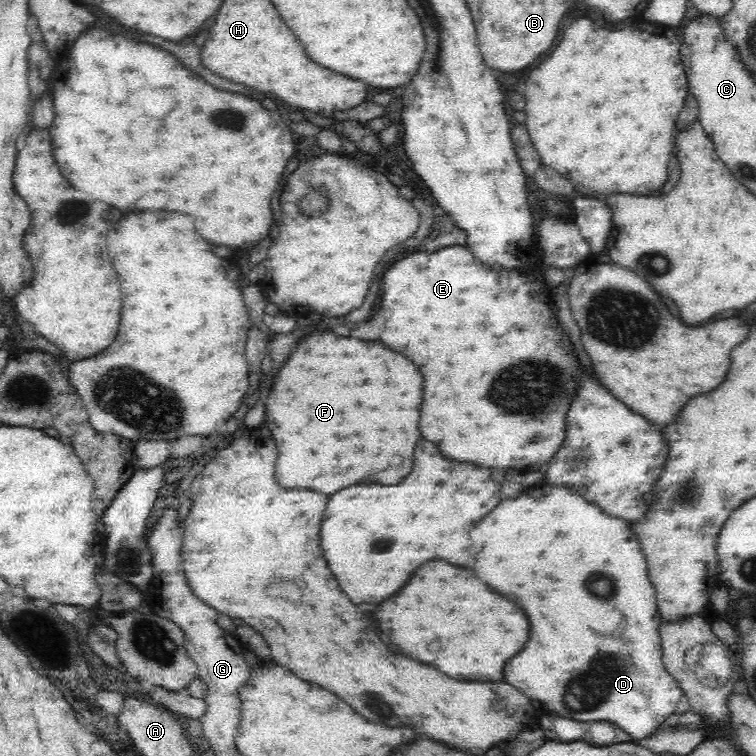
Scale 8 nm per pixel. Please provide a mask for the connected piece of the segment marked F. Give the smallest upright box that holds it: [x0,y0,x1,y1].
[266,334,424,494]

